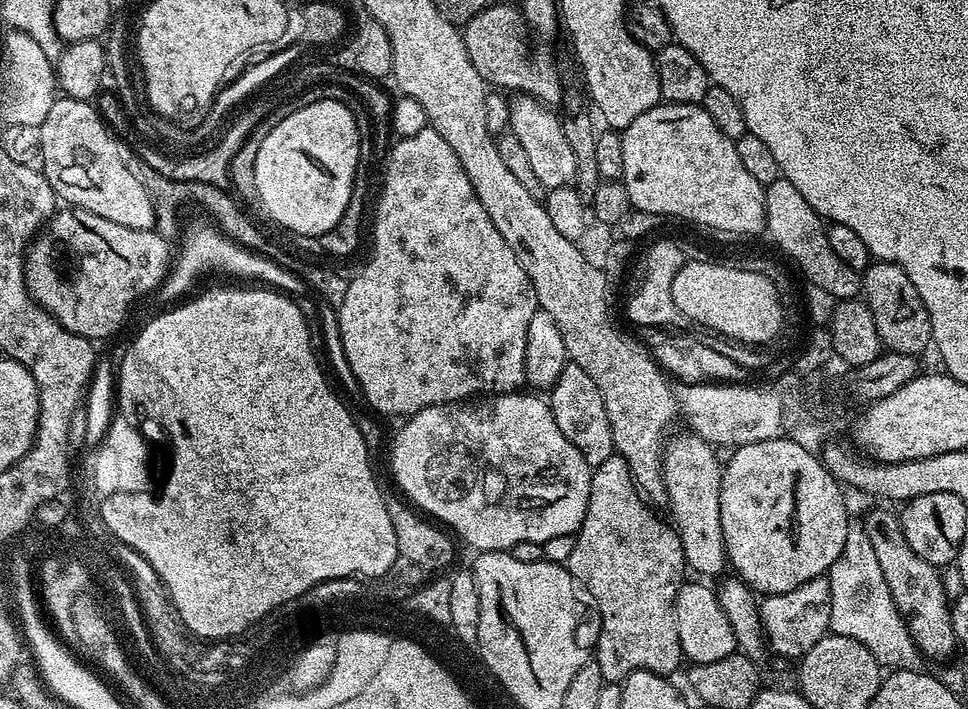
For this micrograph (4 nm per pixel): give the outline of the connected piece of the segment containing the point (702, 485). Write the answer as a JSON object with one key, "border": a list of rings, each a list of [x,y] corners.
{"border":[[[687,434],[680,436],[676,441],[665,447],[662,457],[664,470],[664,490],[667,507],[672,507],[671,523],[676,529],[684,547],[684,563],[689,569],[701,572],[704,576],[719,577],[720,571],[728,564],[728,555],[724,549],[722,538],[722,520],[720,518],[720,487],[722,486],[722,460],[716,457],[717,449],[708,444],[701,436]]]}

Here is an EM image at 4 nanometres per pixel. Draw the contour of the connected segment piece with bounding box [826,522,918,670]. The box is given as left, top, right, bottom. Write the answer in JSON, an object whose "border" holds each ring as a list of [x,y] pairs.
{"border":[[[849,523],[846,530],[846,546],[842,546],[842,554],[834,562],[834,566],[828,569],[826,577],[832,587],[832,609],[829,616],[829,629],[837,636],[849,636],[860,643],[864,643],[872,652],[874,658],[881,666],[887,666],[895,670],[901,666],[908,666],[913,663],[912,659],[918,656],[918,649],[904,616],[896,608],[894,598],[884,581],[882,567],[878,564],[877,555],[870,544],[870,538],[864,530],[863,523]]]}

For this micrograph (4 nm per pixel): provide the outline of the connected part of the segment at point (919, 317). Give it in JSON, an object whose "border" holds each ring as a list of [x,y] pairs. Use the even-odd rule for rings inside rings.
{"border":[[[885,260],[869,263],[860,277],[860,292],[864,304],[870,306],[870,314],[874,314],[874,326],[878,326],[878,338],[884,343],[887,351],[919,357],[920,352],[930,348],[932,344],[930,314],[922,298],[918,298],[914,282],[906,278],[906,270]]]}

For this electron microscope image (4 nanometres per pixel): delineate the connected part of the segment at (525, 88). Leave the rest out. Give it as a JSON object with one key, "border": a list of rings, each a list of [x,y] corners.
{"border":[[[485,7],[474,18],[463,25],[462,35],[466,54],[484,79],[485,85],[497,84],[500,88],[516,88],[517,93],[535,96],[545,106],[556,106],[564,96],[564,84],[560,81],[560,72],[548,52],[536,52],[527,60],[524,57],[524,44],[516,37],[512,24],[508,21],[508,12],[504,8]]]}

